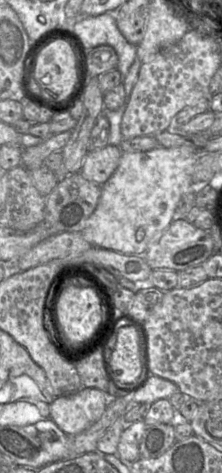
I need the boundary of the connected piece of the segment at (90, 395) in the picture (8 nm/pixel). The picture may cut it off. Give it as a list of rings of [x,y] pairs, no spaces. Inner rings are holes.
[[[82,388],[72,394],[55,397],[49,404],[50,419],[67,435],[89,428],[111,403],[111,395],[97,388]]]

